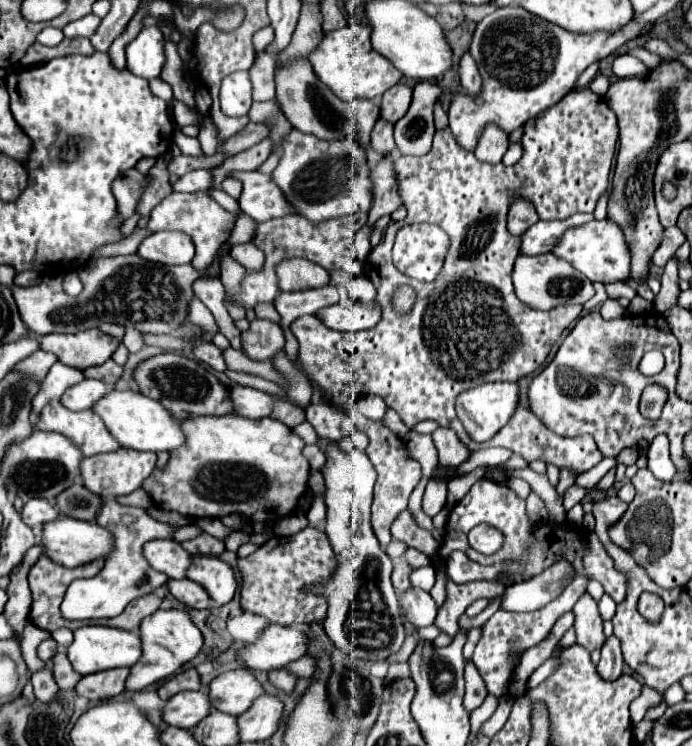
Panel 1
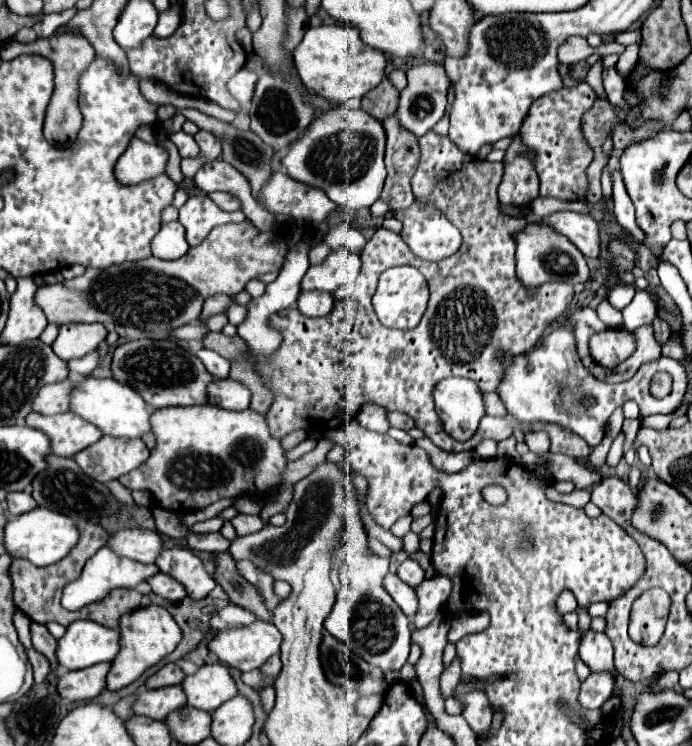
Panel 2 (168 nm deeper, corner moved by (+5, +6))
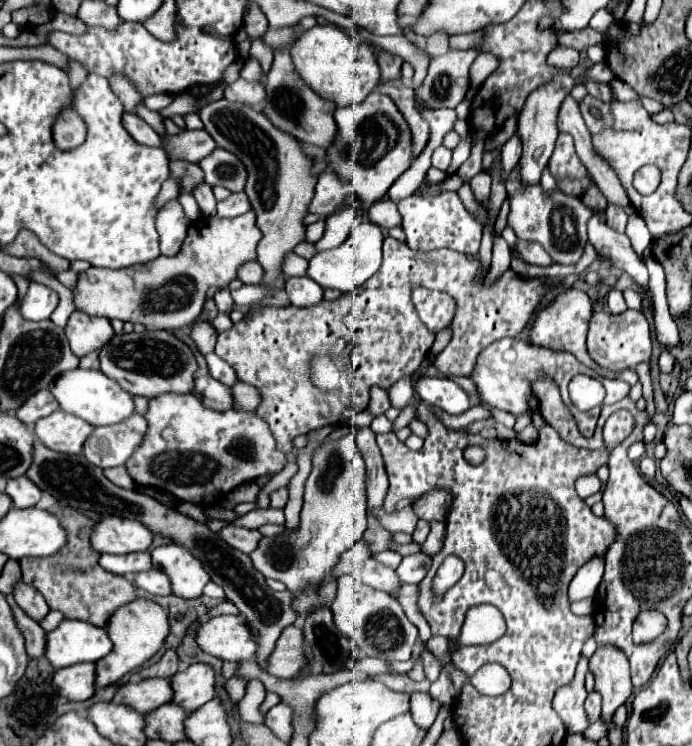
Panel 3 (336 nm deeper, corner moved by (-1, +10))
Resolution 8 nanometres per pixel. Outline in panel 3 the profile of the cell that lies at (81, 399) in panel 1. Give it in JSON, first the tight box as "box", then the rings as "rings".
{"box":[17,390,59,426],"rings":[[[41,390],[39,394],[31,396],[31,400],[27,400],[27,404],[23,404],[23,408],[19,408],[17,418],[29,426],[55,410],[59,410],[59,402],[55,400],[55,396],[49,390]]]}

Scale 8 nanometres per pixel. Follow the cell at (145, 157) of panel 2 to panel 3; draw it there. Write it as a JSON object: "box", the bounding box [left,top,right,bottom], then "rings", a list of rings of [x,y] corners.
{"box":[123,114,161,148],"rings":[[[127,114],[127,116],[123,116],[123,124],[125,124],[127,132],[133,136],[133,140],[137,144],[153,146],[153,148],[159,148],[161,146],[161,136],[145,120],[141,120],[139,116]]]}

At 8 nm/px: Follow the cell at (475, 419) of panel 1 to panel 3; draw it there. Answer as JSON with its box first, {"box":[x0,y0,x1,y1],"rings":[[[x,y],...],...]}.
{"box":[417,378,471,414],"rings":[[[421,378],[417,392],[425,404],[439,406],[447,414],[463,414],[471,408],[467,392],[449,378]]]}

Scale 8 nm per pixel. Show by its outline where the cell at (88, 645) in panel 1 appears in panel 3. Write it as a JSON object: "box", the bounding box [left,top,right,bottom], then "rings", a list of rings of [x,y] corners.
{"box":[47,620,113,670],"rings":[[[63,620],[47,634],[47,660],[55,670],[79,662],[97,662],[113,650],[113,642],[105,628],[97,628],[83,620]]]}

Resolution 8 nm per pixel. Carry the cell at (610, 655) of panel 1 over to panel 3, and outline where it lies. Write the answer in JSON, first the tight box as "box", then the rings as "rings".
{"box":[585,690,601,722],"rings":[[[597,690],[589,692],[589,696],[587,696],[587,700],[585,700],[585,710],[587,710],[587,714],[591,716],[591,722],[599,720],[599,716],[601,716],[601,696],[599,696]]]}

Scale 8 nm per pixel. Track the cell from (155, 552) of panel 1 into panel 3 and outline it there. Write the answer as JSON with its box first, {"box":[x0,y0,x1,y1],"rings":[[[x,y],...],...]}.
{"box":[91,518,155,554],"rings":[[[103,518],[97,522],[91,534],[91,546],[105,554],[131,554],[149,550],[155,534],[137,520],[127,518]]]}

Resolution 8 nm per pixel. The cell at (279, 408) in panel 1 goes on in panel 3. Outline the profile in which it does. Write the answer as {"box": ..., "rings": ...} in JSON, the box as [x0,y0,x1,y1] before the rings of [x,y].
{"box":[232,380,261,410],"rings":[[[238,380],[237,383],[232,387],[233,397],[239,400],[239,404],[235,408],[241,408],[241,410],[257,410],[257,406],[261,404],[261,392],[247,384],[247,382],[241,382]]]}

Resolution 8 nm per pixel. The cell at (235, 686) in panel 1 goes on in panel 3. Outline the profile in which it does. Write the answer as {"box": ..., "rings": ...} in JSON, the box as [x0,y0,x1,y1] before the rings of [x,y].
{"box":[171,664,217,712],"rings":[[[191,664],[185,670],[179,670],[171,678],[171,686],[175,692],[173,702],[183,704],[189,712],[199,710],[217,696],[215,670],[209,664]]]}

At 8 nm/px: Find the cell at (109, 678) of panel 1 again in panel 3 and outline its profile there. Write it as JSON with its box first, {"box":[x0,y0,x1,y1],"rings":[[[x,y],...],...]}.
{"box":[53,664,95,700],"rings":[[[75,664],[55,672],[53,686],[67,700],[87,700],[95,694],[95,664]]]}

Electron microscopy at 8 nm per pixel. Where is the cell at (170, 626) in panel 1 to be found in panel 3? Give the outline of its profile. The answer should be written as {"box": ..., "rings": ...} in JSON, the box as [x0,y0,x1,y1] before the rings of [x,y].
{"box":[97,598,169,686],"rings":[[[137,598],[115,612],[109,624],[109,636],[115,648],[103,660],[97,662],[97,686],[115,684],[127,672],[143,666],[151,656],[155,656],[157,650],[165,644],[165,638],[169,636],[169,616],[157,602]]]}

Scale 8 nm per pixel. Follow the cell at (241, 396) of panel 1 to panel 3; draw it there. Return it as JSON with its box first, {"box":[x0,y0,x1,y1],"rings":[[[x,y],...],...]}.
{"box":[193,376,235,412],"rings":[[[211,376],[197,378],[193,394],[199,396],[199,400],[203,400],[203,404],[207,404],[207,408],[213,408],[213,410],[219,410],[219,412],[231,410],[235,406],[233,390],[227,384],[219,382]]]}

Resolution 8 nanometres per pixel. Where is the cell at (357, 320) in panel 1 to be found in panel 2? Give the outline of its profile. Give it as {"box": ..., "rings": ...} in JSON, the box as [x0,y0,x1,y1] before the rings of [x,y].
{"box":[297,292,335,316],"rings":[[[301,292],[297,298],[297,310],[305,316],[327,316],[335,306],[335,298],[329,292]]]}

